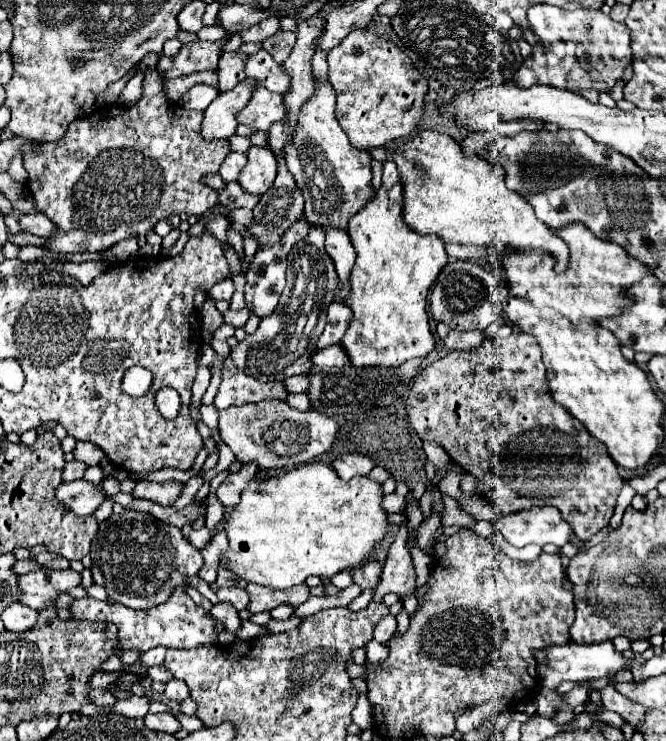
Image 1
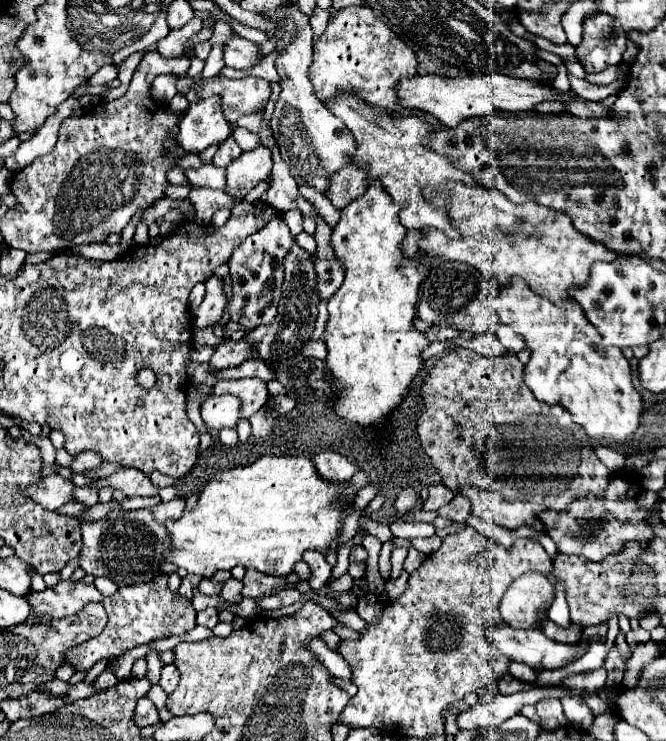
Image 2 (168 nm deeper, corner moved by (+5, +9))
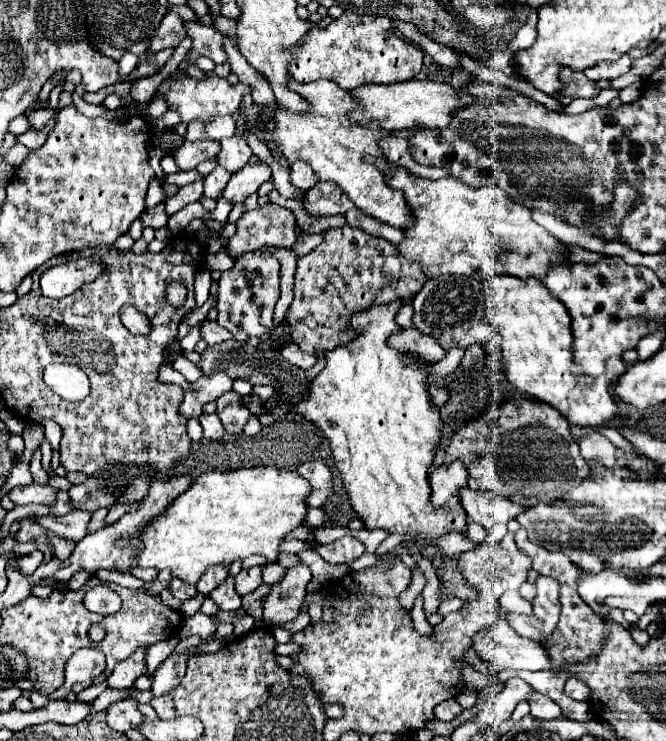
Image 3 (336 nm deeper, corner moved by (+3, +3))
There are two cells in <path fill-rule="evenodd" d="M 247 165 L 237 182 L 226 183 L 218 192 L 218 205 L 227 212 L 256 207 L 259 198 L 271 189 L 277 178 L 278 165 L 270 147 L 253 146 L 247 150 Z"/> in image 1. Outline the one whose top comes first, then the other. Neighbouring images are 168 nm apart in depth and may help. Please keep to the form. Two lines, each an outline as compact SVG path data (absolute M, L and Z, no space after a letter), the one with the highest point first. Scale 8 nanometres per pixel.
M253 146L247 150L247 165L241 171L236 183L241 188L259 198L271 189L277 178L278 165L273 150L270 147Z
M236 182L226 183L222 191L218 192L218 205L222 205L227 212L235 209L251 209L256 207L259 197L246 193Z

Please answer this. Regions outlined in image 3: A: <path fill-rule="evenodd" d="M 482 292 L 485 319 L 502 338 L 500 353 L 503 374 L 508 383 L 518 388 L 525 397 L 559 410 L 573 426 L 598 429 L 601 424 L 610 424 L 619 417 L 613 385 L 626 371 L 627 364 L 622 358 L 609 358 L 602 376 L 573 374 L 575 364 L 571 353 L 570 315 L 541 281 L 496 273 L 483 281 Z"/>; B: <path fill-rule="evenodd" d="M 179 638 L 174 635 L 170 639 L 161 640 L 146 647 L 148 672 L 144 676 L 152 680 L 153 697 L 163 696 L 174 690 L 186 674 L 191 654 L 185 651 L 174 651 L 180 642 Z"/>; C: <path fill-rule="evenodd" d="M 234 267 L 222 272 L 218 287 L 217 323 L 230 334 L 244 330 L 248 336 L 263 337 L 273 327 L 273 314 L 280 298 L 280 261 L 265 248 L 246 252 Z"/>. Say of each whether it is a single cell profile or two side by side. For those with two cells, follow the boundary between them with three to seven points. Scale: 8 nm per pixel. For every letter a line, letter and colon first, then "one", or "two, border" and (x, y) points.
A: one
B: two, border (173, 650), (155, 668), (152, 679)
C: one

